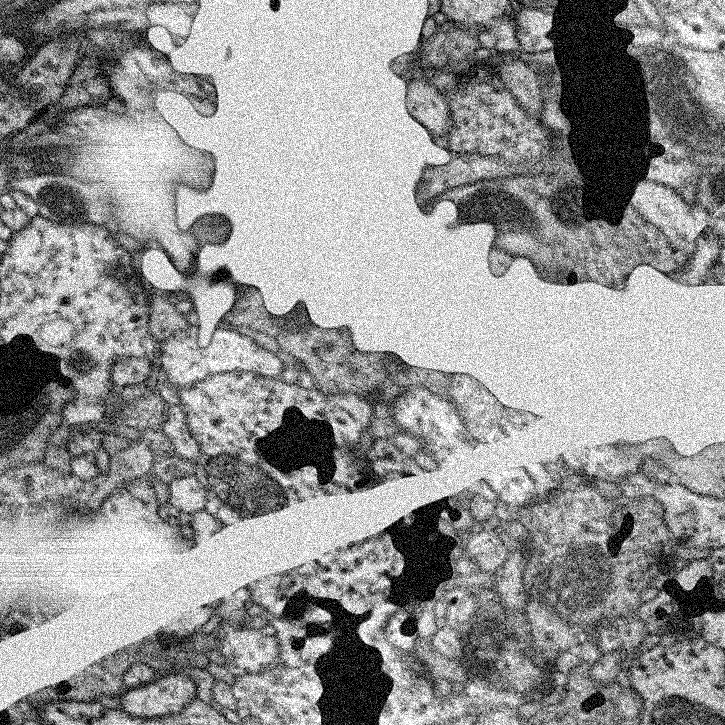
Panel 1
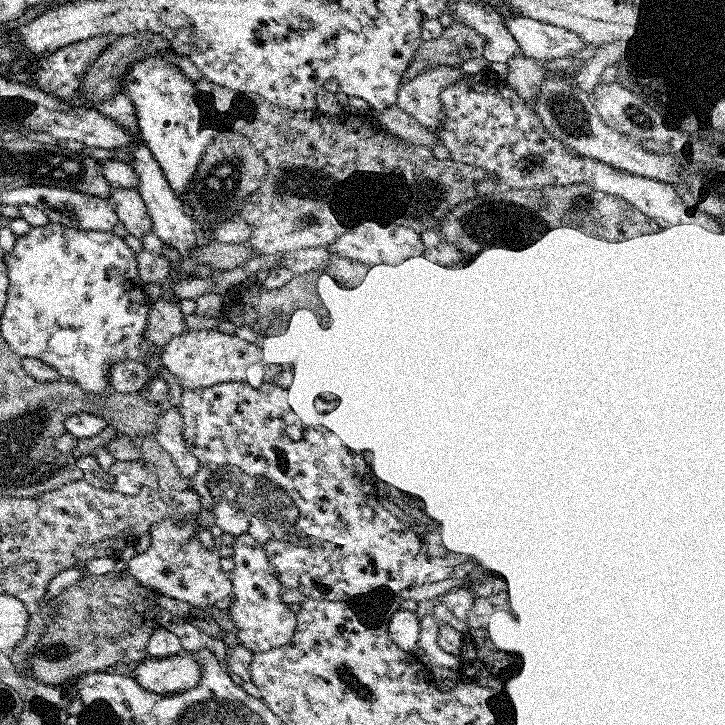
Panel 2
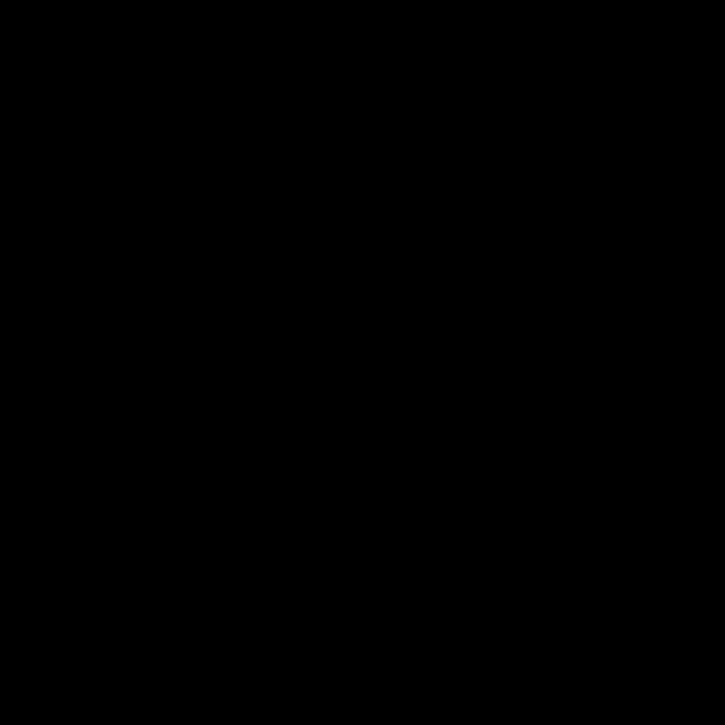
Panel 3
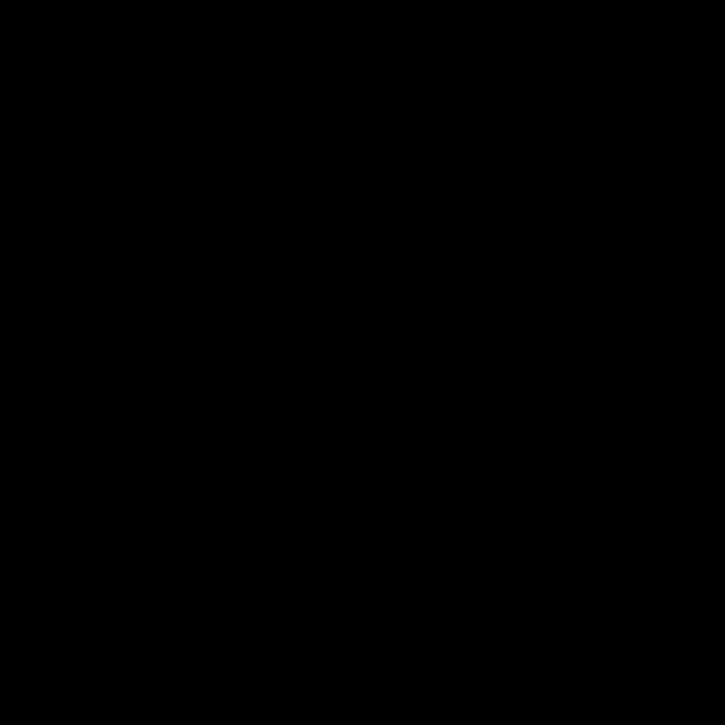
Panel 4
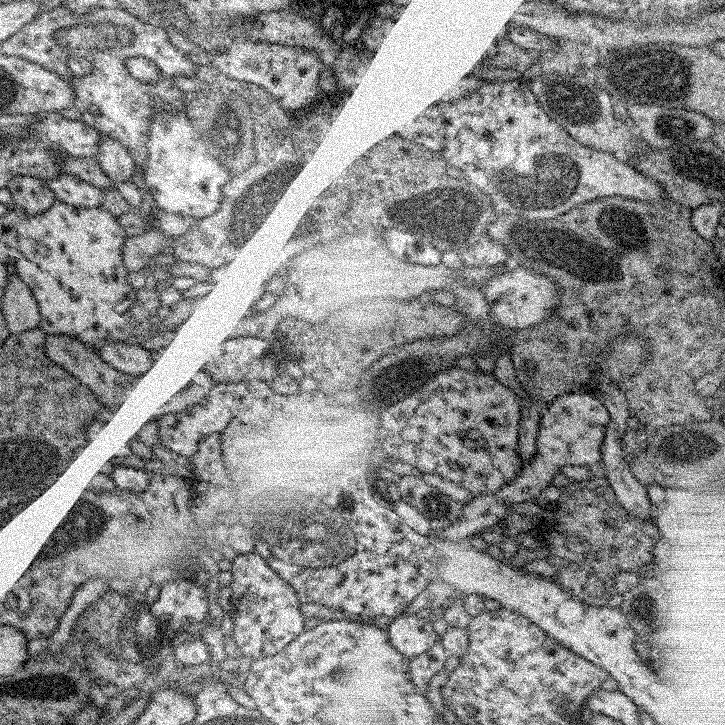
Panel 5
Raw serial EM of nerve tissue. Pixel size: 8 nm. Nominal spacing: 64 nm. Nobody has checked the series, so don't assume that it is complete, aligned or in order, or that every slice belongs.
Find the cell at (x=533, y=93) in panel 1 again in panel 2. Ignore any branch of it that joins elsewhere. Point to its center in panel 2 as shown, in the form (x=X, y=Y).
(x=524, y=75)

